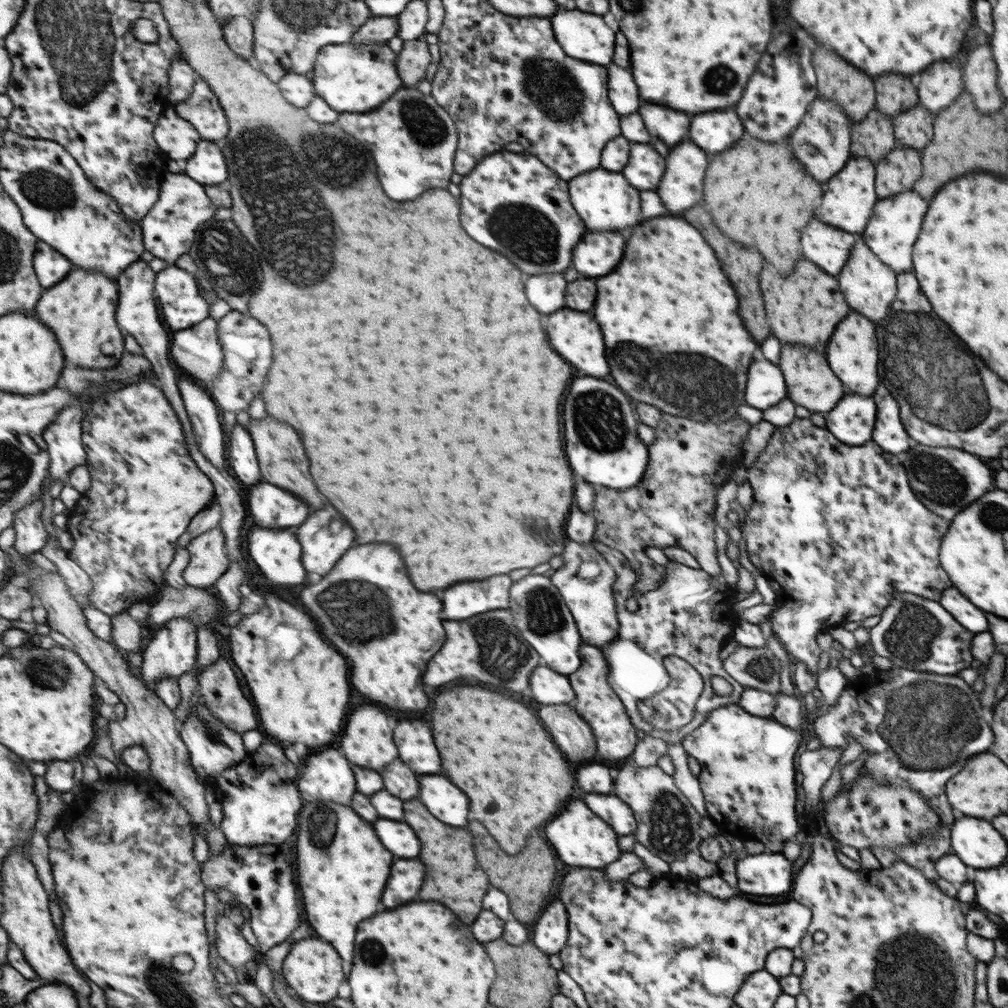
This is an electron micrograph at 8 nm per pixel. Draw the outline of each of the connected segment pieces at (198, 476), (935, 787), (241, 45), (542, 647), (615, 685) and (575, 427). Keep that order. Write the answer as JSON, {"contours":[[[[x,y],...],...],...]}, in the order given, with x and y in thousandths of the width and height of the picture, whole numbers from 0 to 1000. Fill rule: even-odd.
{"contours":[[[[141,377],[133,380],[127,380],[122,386],[113,388],[109,391],[99,393],[91,403],[88,412],[83,417],[83,438],[85,446],[88,450],[88,455],[85,460],[88,468],[92,472],[92,481],[89,486],[83,490],[72,504],[70,509],[70,532],[74,536],[74,543],[69,548],[70,553],[87,566],[87,569],[92,575],[92,584],[89,588],[90,598],[101,604],[109,611],[117,611],[121,608],[127,608],[134,599],[142,598],[145,594],[154,595],[155,588],[161,587],[167,582],[164,574],[164,569],[169,562],[174,557],[175,546],[173,542],[177,542],[177,532],[183,532],[187,528],[187,522],[190,520],[190,516],[203,508],[206,503],[209,503],[215,494],[213,477],[194,460],[194,456],[188,450],[188,440],[185,437],[185,425],[181,421],[180,413],[173,405],[172,399],[167,397],[164,387],[155,381],[145,380]]],[[[886,660],[882,665],[869,665],[863,670],[851,671],[844,675],[828,698],[821,703],[821,707],[808,714],[807,726],[812,731],[810,740],[837,744],[842,739],[841,730],[845,730],[857,742],[857,748],[847,760],[849,763],[857,762],[858,766],[871,778],[903,782],[913,787],[920,797],[924,798],[925,803],[932,808],[935,814],[933,821],[922,827],[914,827],[913,835],[909,836],[906,841],[899,841],[897,845],[887,847],[890,853],[909,857],[913,865],[921,865],[925,873],[932,872],[932,864],[929,862],[932,851],[945,846],[942,841],[942,819],[946,817],[946,806],[944,806],[946,800],[942,800],[937,788],[937,780],[946,768],[950,768],[956,762],[962,750],[978,746],[986,732],[982,718],[976,712],[970,712],[970,704],[974,702],[972,695],[968,687],[964,685],[964,681],[958,679],[954,673],[950,673],[950,670],[935,671],[925,667],[909,667],[908,664]]],[[[235,16],[227,24],[222,24],[225,41],[238,56],[250,60],[253,56],[253,24],[245,16]]],[[[526,569],[512,577],[512,583],[508,583],[508,611],[512,617],[512,623],[522,633],[522,637],[534,645],[538,655],[542,655],[544,663],[552,663],[552,667],[560,667],[560,671],[571,667],[577,656],[573,649],[574,641],[577,640],[577,629],[570,618],[570,612],[562,603],[563,598],[559,590],[552,583],[547,572],[537,569]]],[[[589,537],[588,540],[600,553],[602,553],[602,557],[611,566],[612,571],[612,574],[608,579],[608,590],[610,593],[610,600],[612,601],[612,614],[614,617],[613,629],[611,635],[607,635],[609,639],[607,639],[607,637],[605,637],[605,639],[599,638],[595,642],[601,657],[603,658],[603,679],[611,688],[611,690],[618,695],[627,718],[631,720],[633,724],[638,724],[641,729],[656,732],[661,735],[662,738],[676,737],[678,732],[683,730],[688,724],[690,724],[706,705],[720,699],[732,698],[733,694],[736,692],[739,682],[729,673],[726,673],[719,663],[716,663],[716,655],[714,655],[714,645],[716,645],[720,633],[726,629],[726,619],[732,615],[732,613],[728,611],[728,607],[726,607],[726,601],[728,601],[728,597],[730,597],[730,589],[728,589],[728,587],[724,585],[724,581],[718,577],[717,571],[709,572],[699,565],[694,563],[689,564],[669,556],[664,556],[663,560],[660,560],[660,571],[658,572],[657,579],[649,585],[635,589],[635,585],[630,583],[630,577],[634,574],[634,569],[626,563],[625,557],[614,546],[605,544],[592,537]],[[722,589],[724,589],[724,601],[714,601],[714,599],[718,599],[718,595],[722,593]],[[627,591],[631,593],[633,597],[633,604],[629,607],[623,606],[621,603],[621,595]],[[667,650],[678,653],[697,671],[697,676],[699,677],[698,687],[691,694],[688,713],[683,719],[678,720],[673,724],[651,724],[636,711],[632,698],[635,693],[647,692],[650,688],[653,688],[664,680],[665,673],[658,655],[660,651]],[[706,671],[714,671],[724,677],[727,681],[726,688],[721,690],[710,689],[704,678]]],[[[571,375],[560,399],[560,421],[563,421],[563,456],[581,478],[621,486],[637,478],[643,460],[643,442],[631,435],[631,415],[623,393],[597,377]]]]}

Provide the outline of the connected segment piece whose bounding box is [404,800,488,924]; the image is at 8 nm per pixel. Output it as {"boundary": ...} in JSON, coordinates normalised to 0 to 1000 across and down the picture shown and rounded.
{"boundary":[[[405,794],[401,798],[401,813],[417,831],[419,835],[417,853],[425,857],[425,877],[421,877],[421,885],[417,885],[417,891],[444,897],[444,901],[448,901],[448,905],[452,905],[456,913],[464,913],[464,917],[468,917],[474,905],[478,903],[478,893],[484,883],[484,871],[478,865],[474,851],[470,849],[468,827],[438,817],[415,794]]]}

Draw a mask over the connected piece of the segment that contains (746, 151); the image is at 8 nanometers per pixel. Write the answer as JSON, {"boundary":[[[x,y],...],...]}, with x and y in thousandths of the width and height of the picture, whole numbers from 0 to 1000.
{"boundary":[[[734,139],[726,151],[708,155],[706,167],[702,167],[702,179],[698,179],[698,200],[706,208],[714,228],[740,246],[742,242],[750,244],[776,274],[786,273],[790,258],[796,256],[794,232],[813,198],[813,183],[790,159],[780,139],[778,143]]]}

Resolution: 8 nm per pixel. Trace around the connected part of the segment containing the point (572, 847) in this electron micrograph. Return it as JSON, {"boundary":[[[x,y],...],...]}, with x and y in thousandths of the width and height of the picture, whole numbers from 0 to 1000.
{"boundary":[[[567,794],[562,804],[542,819],[542,831],[548,835],[552,845],[556,845],[556,853],[560,853],[563,859],[597,863],[615,851],[611,825],[599,813],[595,813],[577,794]]]}

